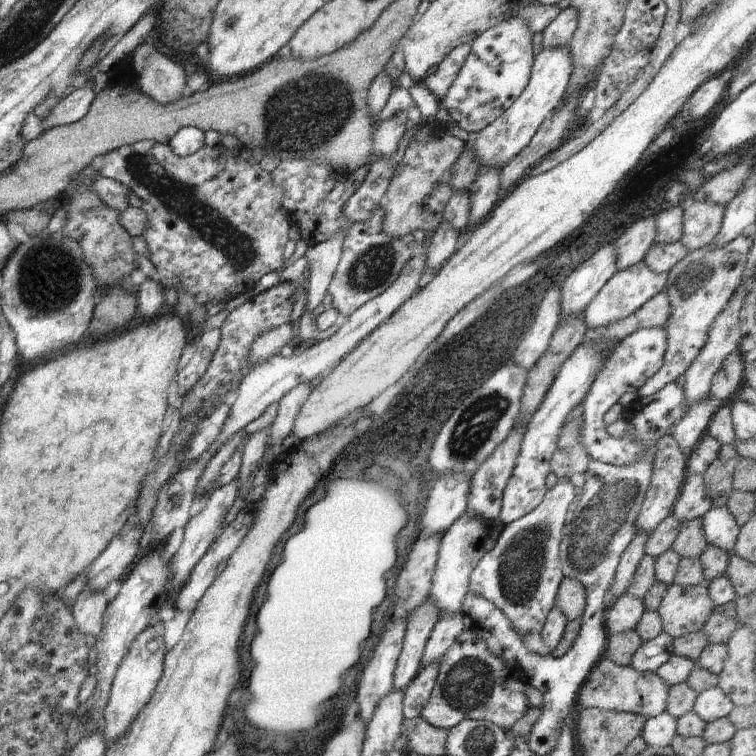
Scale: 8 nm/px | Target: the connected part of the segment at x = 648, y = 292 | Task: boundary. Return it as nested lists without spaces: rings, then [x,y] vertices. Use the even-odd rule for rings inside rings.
[[[644,261],[634,264],[626,270],[616,271],[584,310],[586,326],[588,329],[600,328],[600,326],[608,326],[608,324],[628,318],[630,314],[634,314],[636,310],[642,308],[645,302],[664,291],[667,280],[668,273],[655,273],[648,268]]]

